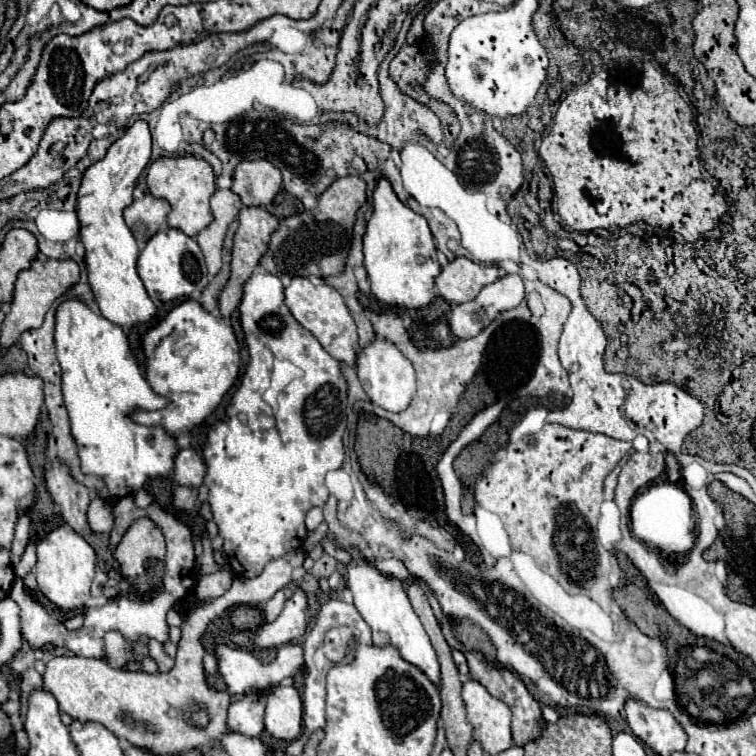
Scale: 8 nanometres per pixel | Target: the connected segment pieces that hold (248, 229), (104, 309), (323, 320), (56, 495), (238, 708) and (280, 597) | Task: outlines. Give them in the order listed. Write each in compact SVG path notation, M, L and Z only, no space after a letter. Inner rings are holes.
M243 207L239 211L239 227L235 231L235 239L233 239L233 249L231 249L231 277L225 285L225 289L221 291L219 295L219 311L221 315L229 317L239 301L241 301L241 295L243 295L243 283L249 279L251 271L257 267L259 263L259 257L267 251L267 243L269 243L269 235L275 231L279 219L273 217L271 213L267 213L263 207Z
M137 119L129 125L105 153L105 157L85 169L79 195L77 195L77 217L79 217L79 241L85 247L85 265L89 285L93 289L99 311L105 319L115 325L131 327L147 323L157 307L149 299L141 277L137 275L135 261L139 247L123 221L123 209L133 201L133 189L137 177L151 159L151 131L147 121Z
M293 277L291 283L285 287L285 305L289 307L291 315L313 333L313 337L321 343L321 347L335 359L345 361L347 365L355 367L357 357L357 327L353 317L349 315L349 309L343 301L343 297L325 283L311 283L305 277Z
M51 463L51 467L45 469L45 483L67 525L77 533L87 535L85 513L91 501L91 491L83 483L71 479L71 471L67 471L63 463Z
M263 693L247 695L237 703L231 703L227 725L243 735L261 735L263 711L265 711L265 695Z
M277 591L267 603L265 603L265 619L267 621L273 621L279 613L281 613L281 609L283 609L283 603L285 603L285 595L283 595L283 591Z

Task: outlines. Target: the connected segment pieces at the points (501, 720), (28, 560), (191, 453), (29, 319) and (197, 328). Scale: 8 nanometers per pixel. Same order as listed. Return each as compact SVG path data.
M477 681L463 685L463 701L467 719L473 725L473 737L489 755L497 755L513 745L511 711L503 701L491 697Z
M29 541L29 543L27 543L27 547L25 547L25 553L23 553L21 561L19 561L19 565L15 567L15 573L17 573L19 577L25 577L25 575L35 567L35 563L37 563L35 543L33 543L33 541Z
M179 449L179 455L175 455L175 471L173 477L179 485L199 487L203 483L205 475L205 461L203 457L193 449Z
M35 259L27 271L19 271L15 281L13 299L9 303L9 313L5 315L5 321L1 323L1 345L3 349L17 343L19 335L27 329L39 327L43 323L43 317L51 303L61 297L73 283L79 281L79 267L71 259Z
M191 299L173 307L143 335L143 349L147 357L145 379L169 403L161 411L135 411L131 419L147 427L159 425L175 439L199 425L221 403L239 375L239 345L231 325L217 321Z

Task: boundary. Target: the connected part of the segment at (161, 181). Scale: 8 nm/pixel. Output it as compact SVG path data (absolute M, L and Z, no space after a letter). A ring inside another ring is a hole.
M193 155L159 157L149 167L147 187L151 195L163 197L169 201L171 213L167 217L167 223L171 227L177 227L183 233L195 237L203 227L211 223L213 215L209 209L209 197L215 193L215 175L213 175L211 165L205 159L199 159Z

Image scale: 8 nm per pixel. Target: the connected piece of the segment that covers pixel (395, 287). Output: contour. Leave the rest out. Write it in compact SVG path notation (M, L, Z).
M379 173L377 185L373 189L373 213L367 221L363 235L365 269L371 283L371 293L387 305L403 307L425 307L435 297L433 281L441 271L437 261L437 249L433 245L433 235L429 231L427 219L421 213L411 211L395 195L389 179Z

